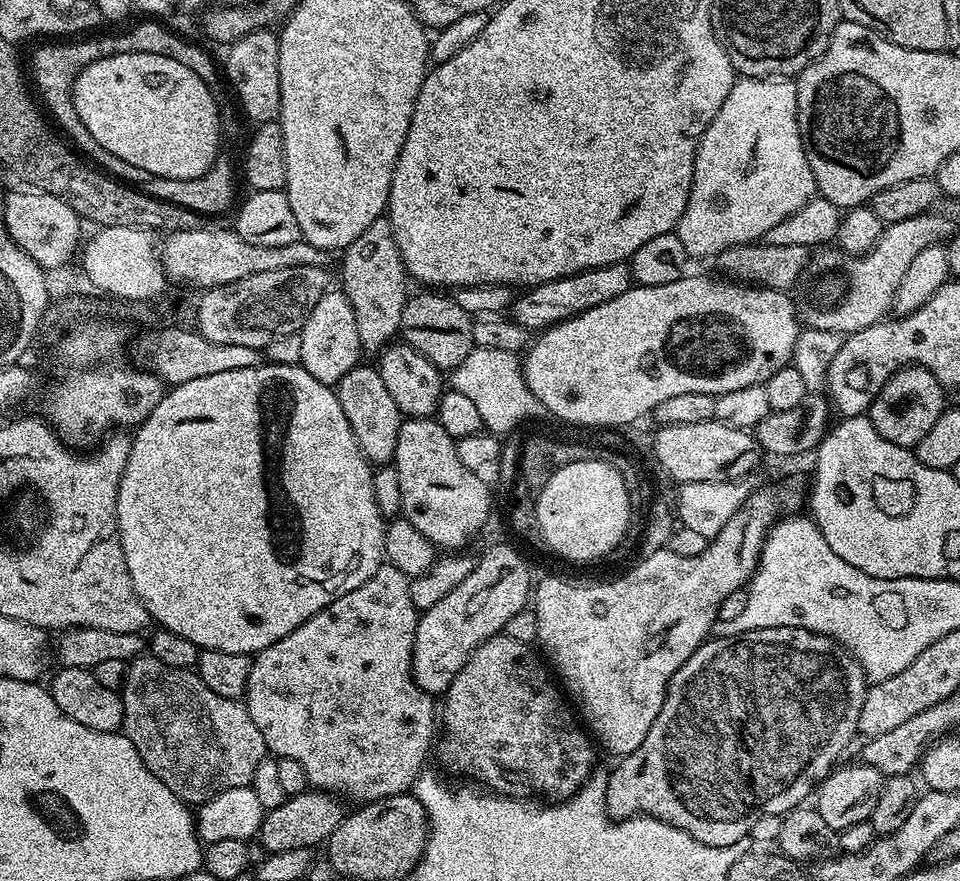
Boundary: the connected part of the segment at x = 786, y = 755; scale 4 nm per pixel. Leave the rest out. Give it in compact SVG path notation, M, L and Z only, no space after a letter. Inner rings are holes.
M778 626L740 632L737 636L709 638L698 650L694 650L694 654L690 654L690 658L686 658L686 662L682 662L680 669L670 678L662 710L658 718L654 718L650 734L642 738L642 746L638 746L638 750L634 750L629 756L623 757L617 763L620 765L610 772L606 790L608 815L616 820L627 820L633 816L652 816L655 820L680 828L708 846L730 846L745 839L751 833L754 822L758 822L758 818L766 814L783 817L792 809L801 807L807 801L804 799L813 795L820 781L837 767L836 759L847 750L852 735L857 735L865 691L866 677L860 663L844 645L837 644L829 636L821 636L819 632L794 626Z

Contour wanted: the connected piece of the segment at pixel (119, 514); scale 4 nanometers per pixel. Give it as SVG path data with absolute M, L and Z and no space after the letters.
M261 362L254 368L225 370L222 374L209 374L207 378L194 378L194 382L177 384L165 391L158 406L154 406L143 424L135 429L116 503L116 527L120 529L126 566L149 617L157 620L161 629L190 638L190 642L202 650L213 648L255 654L278 642L278 638L286 638L290 630L302 626L302 622L342 598L342 594L362 586L362 582L380 568L384 560L386 520L380 515L378 502L374 502L373 471L373 465L362 454L350 430L350 422L346 422L346 414L342 414L335 391L318 382L318 378L300 364Z

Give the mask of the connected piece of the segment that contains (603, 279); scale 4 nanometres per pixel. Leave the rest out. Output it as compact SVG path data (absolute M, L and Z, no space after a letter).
M627 263L598 266L573 276L529 287L523 291L526 293L513 299L510 319L515 324L521 324L525 330L543 330L574 318L594 306L602 306L602 302L610 302L618 298L618 294L626 294L633 284L632 270Z

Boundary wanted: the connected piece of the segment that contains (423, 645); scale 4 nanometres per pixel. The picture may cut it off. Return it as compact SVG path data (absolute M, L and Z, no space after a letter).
M508 544L494 545L481 560L475 561L472 572L459 586L450 590L450 594L446 594L442 602L430 606L430 610L426 610L417 619L416 637L412 647L412 677L417 686L433 698L447 693L458 670L466 666L466 662L474 654L476 647L489 640L491 636L501 635L506 622L510 622L514 614L525 611L529 607L533 592L532 572L528 569L527 562L520 557L519 550L511 548Z

